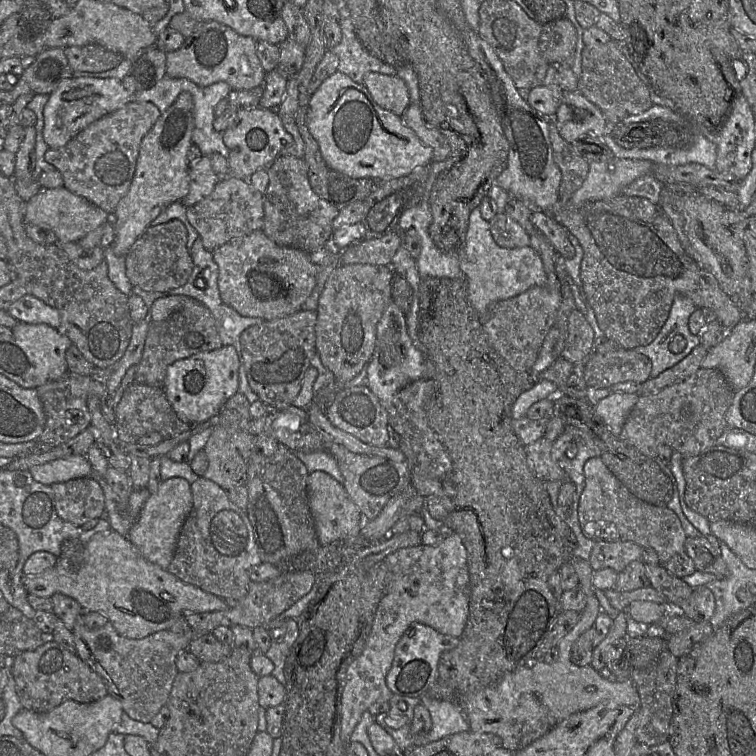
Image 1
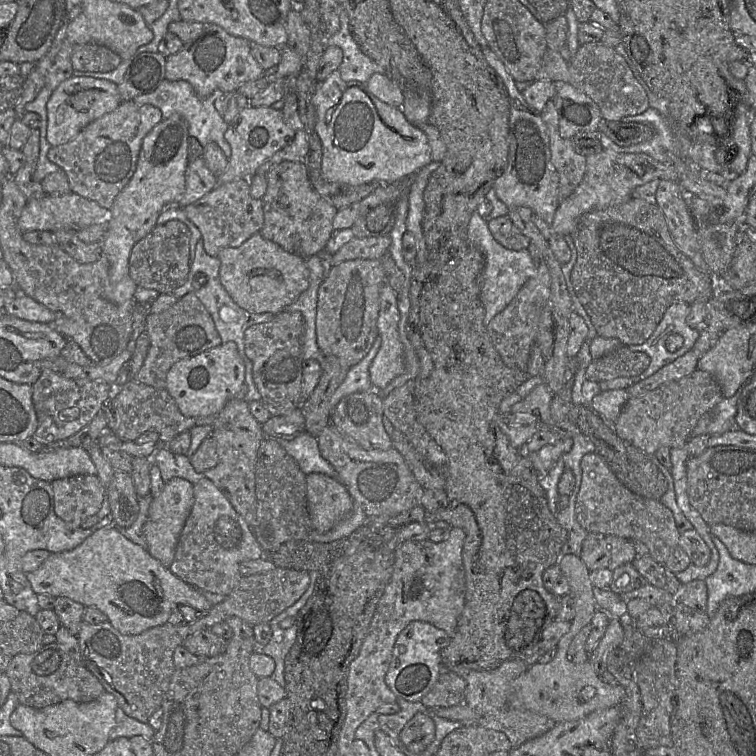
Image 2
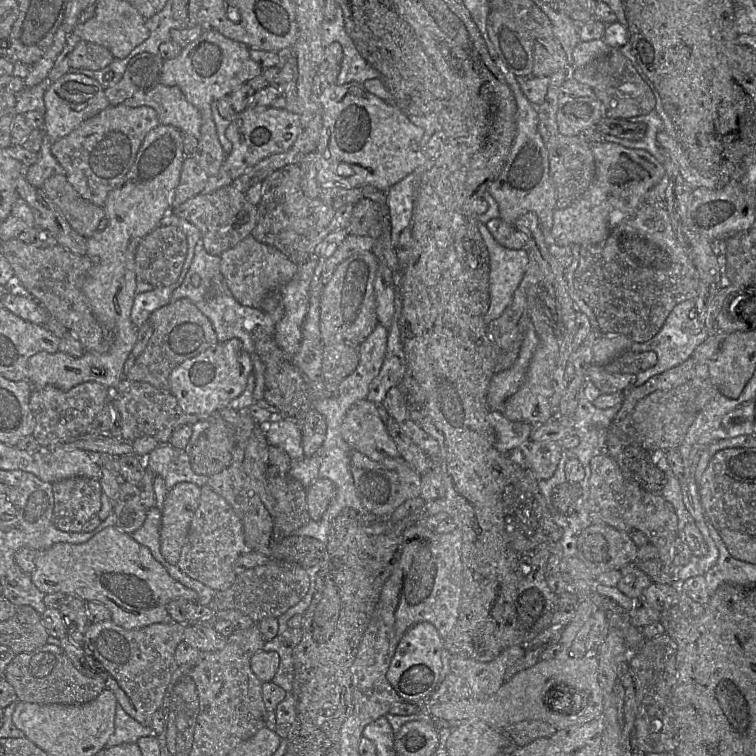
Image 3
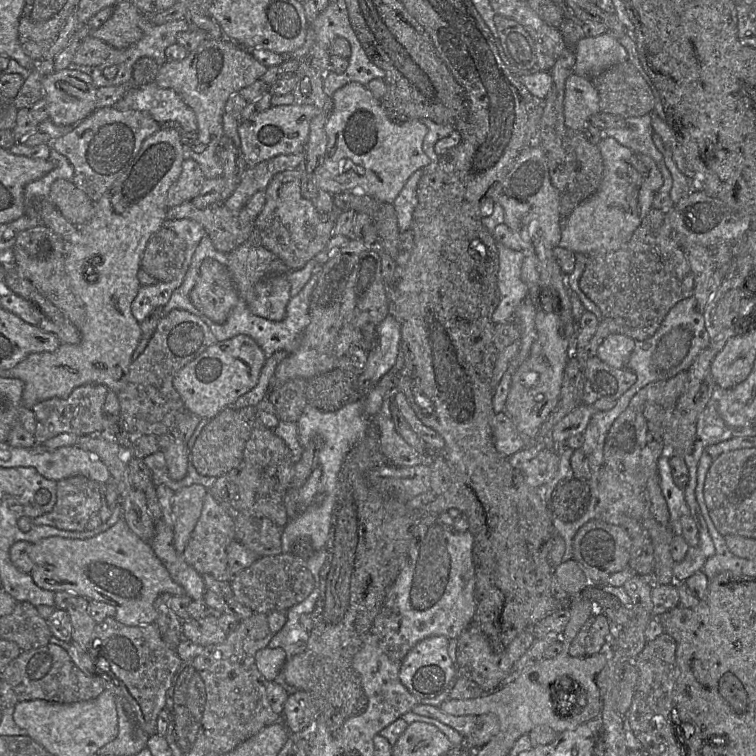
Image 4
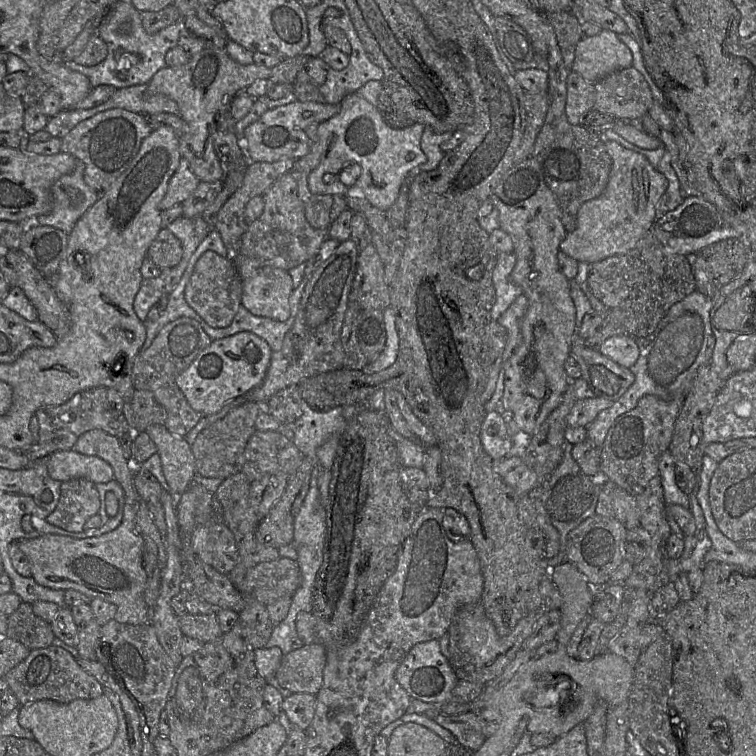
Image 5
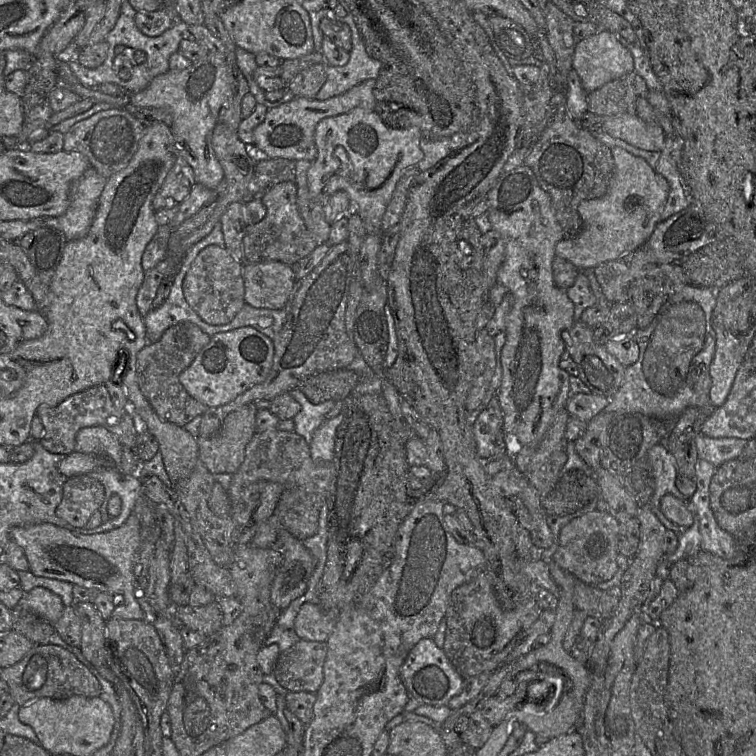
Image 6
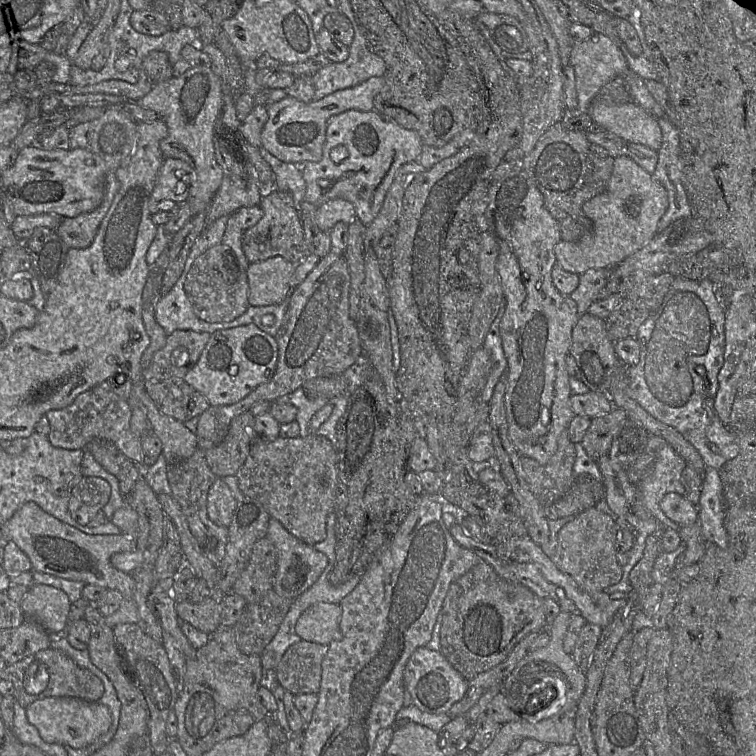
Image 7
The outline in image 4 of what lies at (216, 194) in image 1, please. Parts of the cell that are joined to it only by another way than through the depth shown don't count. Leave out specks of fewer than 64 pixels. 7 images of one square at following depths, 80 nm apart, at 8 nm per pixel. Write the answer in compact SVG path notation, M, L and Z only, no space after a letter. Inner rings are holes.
M191 202L168 208L166 220L190 219L200 223L216 250L228 254L249 240L255 215L246 208L231 211L224 202L214 203L204 209L196 208Z

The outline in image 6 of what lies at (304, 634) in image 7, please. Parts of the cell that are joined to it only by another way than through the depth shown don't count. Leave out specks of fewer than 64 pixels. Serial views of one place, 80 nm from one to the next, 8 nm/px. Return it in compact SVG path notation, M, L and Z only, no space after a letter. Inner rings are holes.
M304 604L294 620L294 629L301 640L326 642L334 629L338 612L325 611L319 605Z

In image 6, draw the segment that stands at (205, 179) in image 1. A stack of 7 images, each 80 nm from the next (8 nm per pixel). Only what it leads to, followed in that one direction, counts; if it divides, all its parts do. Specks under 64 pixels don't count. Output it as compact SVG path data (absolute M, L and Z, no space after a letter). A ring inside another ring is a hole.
M176 157L174 165L153 199L154 211L180 205L190 194L195 184L196 181L191 166L184 158Z

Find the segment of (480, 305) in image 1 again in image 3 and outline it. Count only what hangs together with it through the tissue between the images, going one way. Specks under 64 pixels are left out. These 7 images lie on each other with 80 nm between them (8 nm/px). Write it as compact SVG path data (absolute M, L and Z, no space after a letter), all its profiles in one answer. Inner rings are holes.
M479 221L478 230L487 246L490 261L490 304L484 316L484 321L488 324L511 304L514 293L527 271L529 256L526 249L508 249L500 245L485 223Z

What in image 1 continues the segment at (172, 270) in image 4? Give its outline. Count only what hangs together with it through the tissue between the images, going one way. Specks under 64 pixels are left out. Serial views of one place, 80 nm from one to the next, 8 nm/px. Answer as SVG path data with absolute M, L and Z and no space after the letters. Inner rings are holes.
M180 220L149 226L124 257L125 273L132 286L146 292L167 293L171 289L185 285L193 269L187 239L187 229Z

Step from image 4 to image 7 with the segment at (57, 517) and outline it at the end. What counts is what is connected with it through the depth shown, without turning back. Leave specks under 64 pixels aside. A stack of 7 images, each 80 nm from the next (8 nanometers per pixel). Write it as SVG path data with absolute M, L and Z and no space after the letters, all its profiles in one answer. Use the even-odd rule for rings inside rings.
M83 476L72 488L68 502L68 511L71 517L81 525L88 525L96 513L102 510L111 494L109 483L100 477Z

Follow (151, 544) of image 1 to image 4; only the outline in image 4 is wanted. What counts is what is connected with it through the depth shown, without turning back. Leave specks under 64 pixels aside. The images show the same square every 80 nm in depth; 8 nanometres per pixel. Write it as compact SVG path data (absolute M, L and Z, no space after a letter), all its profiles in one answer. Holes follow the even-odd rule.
M200 484L176 491L172 500L173 545L182 555L201 515L208 489Z

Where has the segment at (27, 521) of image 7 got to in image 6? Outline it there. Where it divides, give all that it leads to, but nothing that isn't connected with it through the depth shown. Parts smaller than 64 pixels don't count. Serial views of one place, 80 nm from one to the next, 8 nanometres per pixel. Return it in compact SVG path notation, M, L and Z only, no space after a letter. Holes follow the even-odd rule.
M134 512L119 528L93 535L80 534L45 522L16 526L9 534L10 539L24 551L30 571L34 575L67 581L113 595L117 598L118 605L111 618L145 619L135 575L137 558L142 545L142 529Z

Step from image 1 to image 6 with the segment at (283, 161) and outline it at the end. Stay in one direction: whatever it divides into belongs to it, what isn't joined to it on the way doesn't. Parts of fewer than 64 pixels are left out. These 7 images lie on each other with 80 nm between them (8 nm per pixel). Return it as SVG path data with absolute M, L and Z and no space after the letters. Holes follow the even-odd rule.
M293 181L274 183L259 197L266 214L261 221L246 228L242 241L244 264L278 261L287 265L298 265L318 246L318 243L299 213L295 183Z

